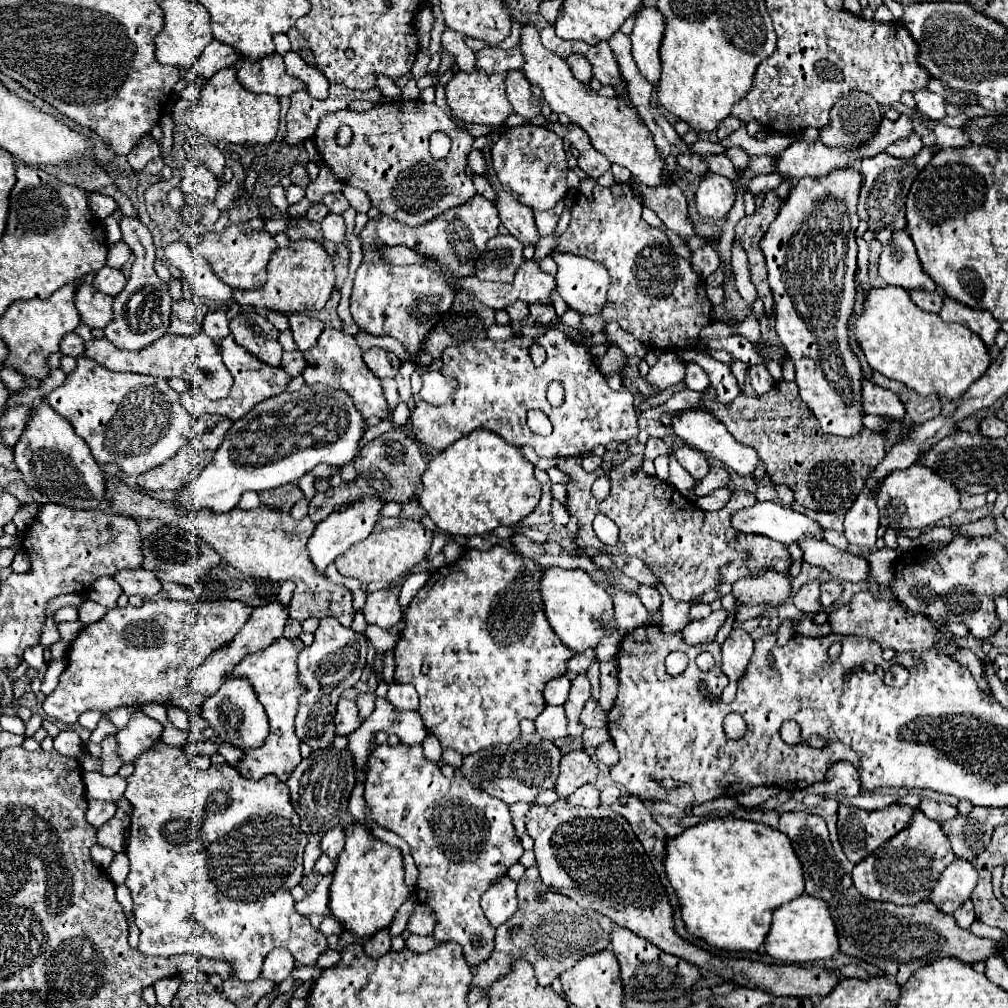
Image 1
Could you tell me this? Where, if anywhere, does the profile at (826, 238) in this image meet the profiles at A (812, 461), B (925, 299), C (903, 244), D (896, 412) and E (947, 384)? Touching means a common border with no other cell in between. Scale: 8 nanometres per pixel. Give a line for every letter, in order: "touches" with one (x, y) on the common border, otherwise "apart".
A: touches (818, 420)
B: apart
C: apart
D: touches (862, 396)
E: touches (850, 323)

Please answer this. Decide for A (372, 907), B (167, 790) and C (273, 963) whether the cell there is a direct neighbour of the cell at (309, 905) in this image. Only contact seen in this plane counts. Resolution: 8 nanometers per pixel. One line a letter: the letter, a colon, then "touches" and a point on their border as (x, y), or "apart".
A: touches (328, 893)
B: touches (298, 912)
C: apart

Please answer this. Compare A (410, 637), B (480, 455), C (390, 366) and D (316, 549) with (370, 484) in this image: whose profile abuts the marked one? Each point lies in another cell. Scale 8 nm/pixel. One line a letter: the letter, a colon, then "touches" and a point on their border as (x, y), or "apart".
A: apart
B: touches (421, 479)
C: apart
D: touches (367, 496)

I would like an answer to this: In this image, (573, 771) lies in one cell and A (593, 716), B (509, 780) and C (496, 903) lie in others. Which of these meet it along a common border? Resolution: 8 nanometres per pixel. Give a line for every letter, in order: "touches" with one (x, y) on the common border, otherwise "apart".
A: apart
B: touches (558, 770)
C: apart

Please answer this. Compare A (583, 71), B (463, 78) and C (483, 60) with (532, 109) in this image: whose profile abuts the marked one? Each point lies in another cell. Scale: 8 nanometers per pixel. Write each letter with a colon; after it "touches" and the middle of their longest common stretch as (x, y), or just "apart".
A: apart
B: touches (506, 94)
C: touches (514, 70)

